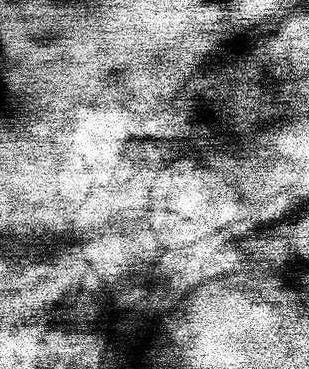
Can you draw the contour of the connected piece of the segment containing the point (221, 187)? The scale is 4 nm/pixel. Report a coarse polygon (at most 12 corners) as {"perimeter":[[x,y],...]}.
{"perimeter":[[203,158],[164,162],[153,235],[164,248],[232,226],[237,189]]}

